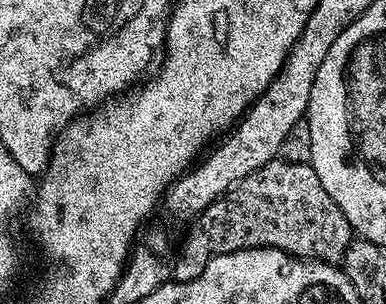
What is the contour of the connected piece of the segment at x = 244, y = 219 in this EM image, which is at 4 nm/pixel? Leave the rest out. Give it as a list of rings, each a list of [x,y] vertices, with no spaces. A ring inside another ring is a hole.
[[[270,161],[203,209],[182,245],[180,257],[173,262],[172,273],[177,280],[197,278],[210,259],[244,249],[280,249],[305,260],[336,265],[354,239],[349,220],[326,194],[311,164]]]

